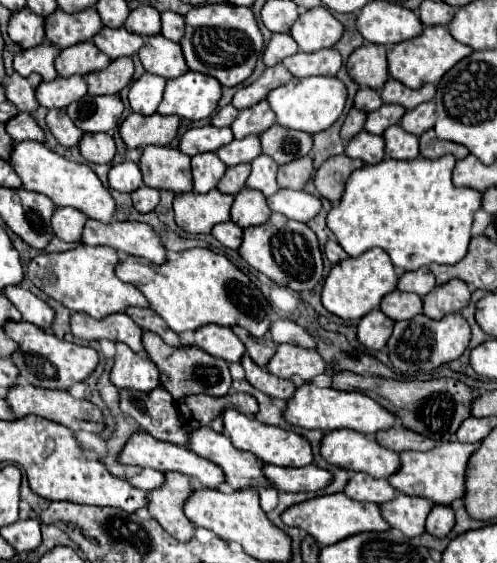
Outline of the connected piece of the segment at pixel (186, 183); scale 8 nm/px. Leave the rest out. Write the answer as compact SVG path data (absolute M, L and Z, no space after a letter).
M147 146L143 148L139 170L143 182L149 188L191 192L191 158L171 146Z

